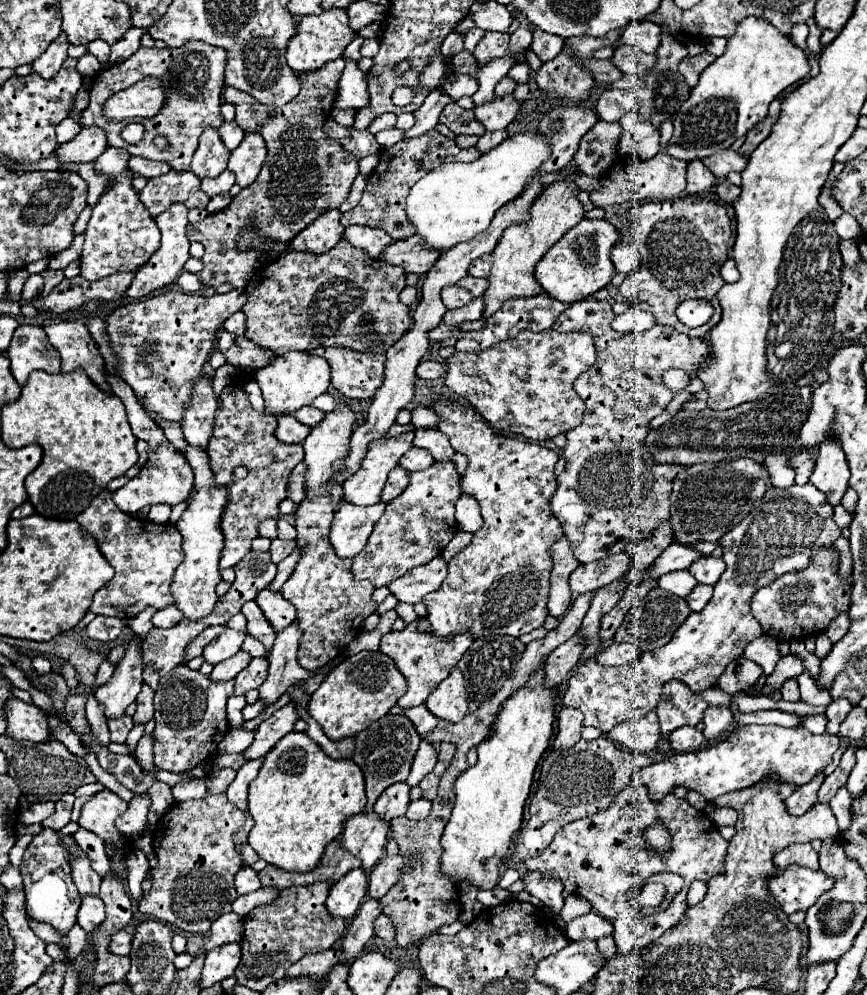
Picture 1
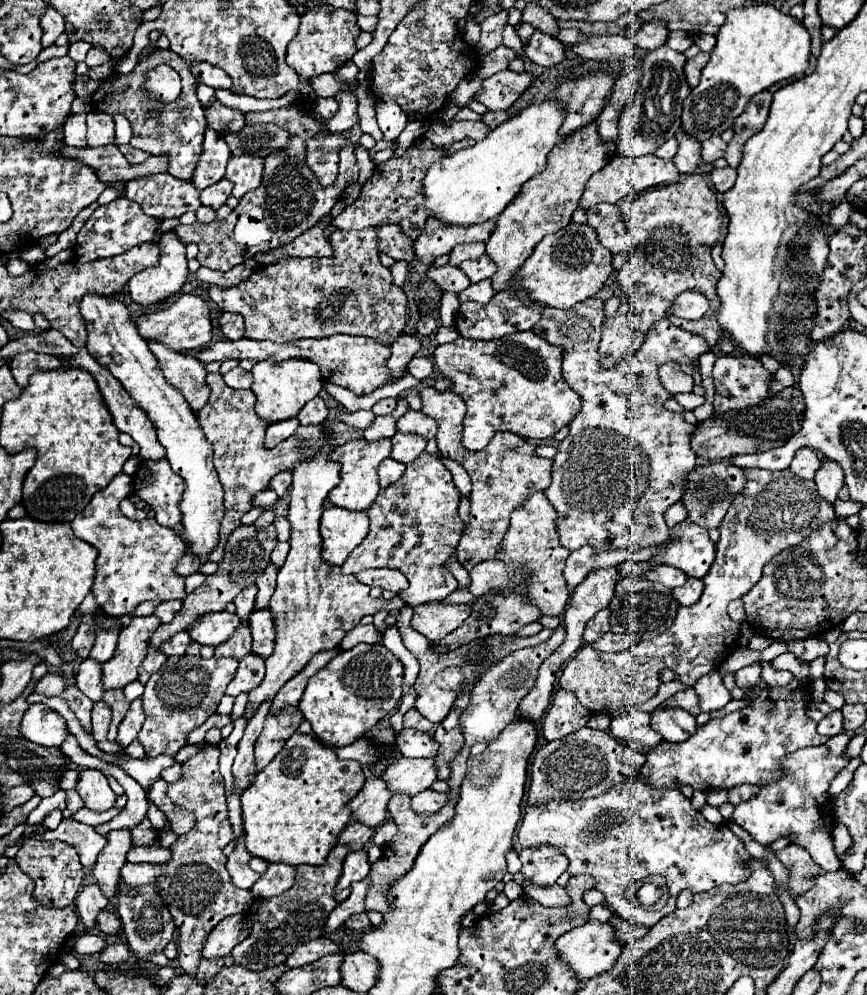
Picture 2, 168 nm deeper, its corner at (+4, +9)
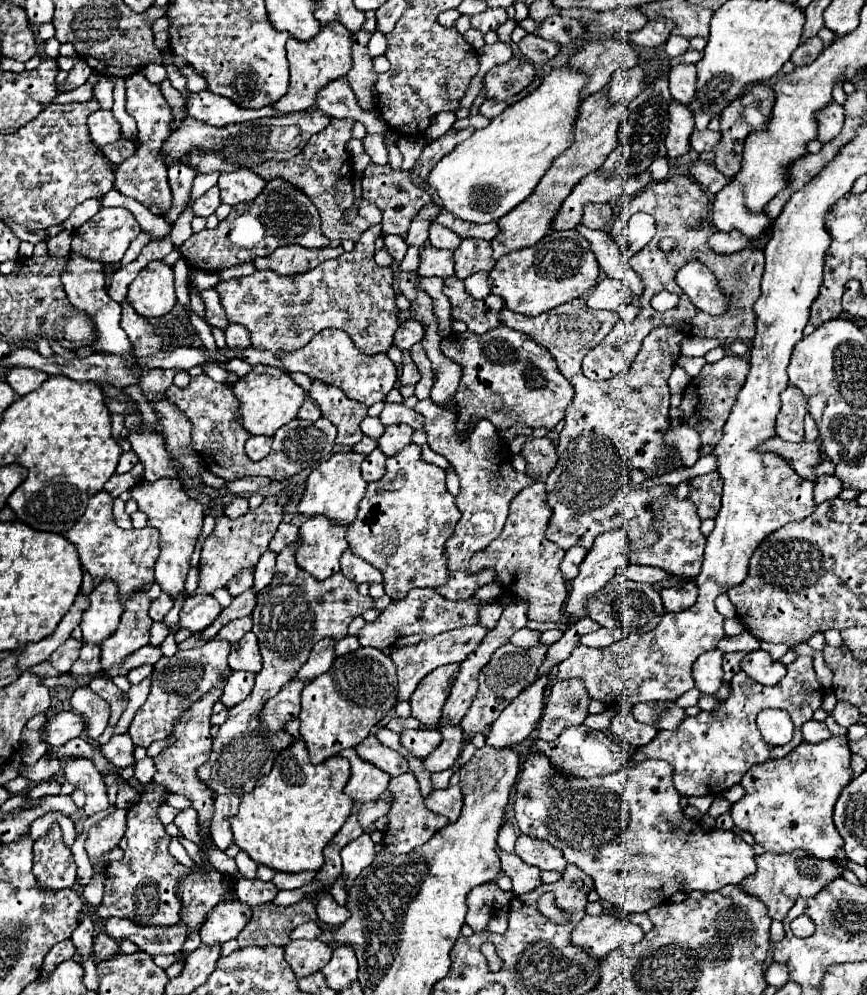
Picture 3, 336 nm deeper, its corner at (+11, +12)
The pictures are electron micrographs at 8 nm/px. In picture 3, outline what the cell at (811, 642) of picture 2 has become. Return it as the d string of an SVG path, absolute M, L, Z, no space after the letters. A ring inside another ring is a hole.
M797 658L787 666L787 674L777 686L763 686L745 672L737 672L731 680L731 692L713 712L699 712L697 716L687 716L677 730L661 730L649 744L637 748L633 760L643 762L649 758L665 760L675 766L675 788L683 796L705 796L723 794L727 788L741 782L745 772L767 760L787 756L801 740L801 726L813 718L813 712L821 708L823 688L815 676L813 660ZM763 708L785 708L795 724L795 734L785 746L771 746L763 740L755 718Z

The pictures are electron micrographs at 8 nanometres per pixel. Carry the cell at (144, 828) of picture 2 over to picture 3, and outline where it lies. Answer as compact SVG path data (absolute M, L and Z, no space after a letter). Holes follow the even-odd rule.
M149 782L141 800L129 808L127 832L119 842L125 856L119 862L111 862L105 870L105 894L103 902L97 906L97 916L101 920L115 914L117 918L127 918L141 926L173 926L179 922L181 898L177 894L177 886L191 868L185 868L169 854L171 836L157 818L157 808L167 802L167 794L169 790L165 790L165 786Z

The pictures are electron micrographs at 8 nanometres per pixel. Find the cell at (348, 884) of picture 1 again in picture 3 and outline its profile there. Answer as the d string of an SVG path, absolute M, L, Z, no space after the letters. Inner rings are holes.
M365 832L363 836L359 836L357 840L349 842L343 850L341 850L341 858L343 858L343 872L345 872L345 882L351 884L359 872L363 868L367 868L373 858L375 858L375 842L371 840L369 832Z

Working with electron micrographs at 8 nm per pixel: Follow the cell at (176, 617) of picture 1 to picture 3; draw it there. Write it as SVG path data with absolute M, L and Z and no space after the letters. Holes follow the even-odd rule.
M161 594L157 600L151 602L149 608L149 616L153 618L153 622L161 622L165 618L165 614L173 608L173 600L167 594Z

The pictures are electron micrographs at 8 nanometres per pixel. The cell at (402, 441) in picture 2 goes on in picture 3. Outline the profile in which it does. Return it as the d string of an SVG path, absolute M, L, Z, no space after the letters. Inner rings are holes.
M393 424L385 430L385 434L379 438L379 448L387 454L393 456L397 454L397 450L405 448L407 444L411 444L411 434L413 428L405 426L405 424Z

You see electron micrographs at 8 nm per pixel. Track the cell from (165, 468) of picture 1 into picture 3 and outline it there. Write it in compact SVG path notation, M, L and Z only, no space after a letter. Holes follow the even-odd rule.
M161 478L155 484L141 480L135 488L131 488L131 498L137 502L139 510L147 514L147 526L157 528L161 534L161 538L159 538L161 554L155 564L155 580L161 586L161 590L165 594L173 596L173 600L175 600L183 592L185 578L191 568L189 558L195 550L195 542L201 532L201 522L203 522L203 514L205 514L203 506L199 502L189 500L177 480L167 480L167 478Z

